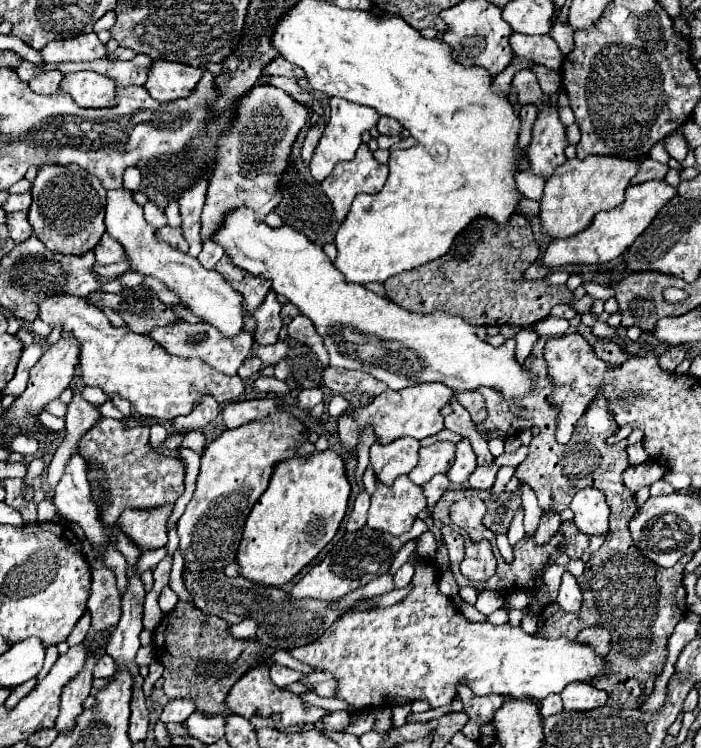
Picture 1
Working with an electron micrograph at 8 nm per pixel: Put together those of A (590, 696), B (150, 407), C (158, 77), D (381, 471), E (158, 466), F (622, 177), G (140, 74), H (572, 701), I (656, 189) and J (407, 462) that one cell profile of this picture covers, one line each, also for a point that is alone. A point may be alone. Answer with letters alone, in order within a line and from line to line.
A H
B
C
D J
E
F
G
I

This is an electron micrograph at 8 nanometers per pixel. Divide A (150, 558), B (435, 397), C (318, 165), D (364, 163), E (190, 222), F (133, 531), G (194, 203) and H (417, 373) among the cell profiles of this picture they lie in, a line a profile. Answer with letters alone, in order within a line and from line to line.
A
B
C
D
E G
F
H

